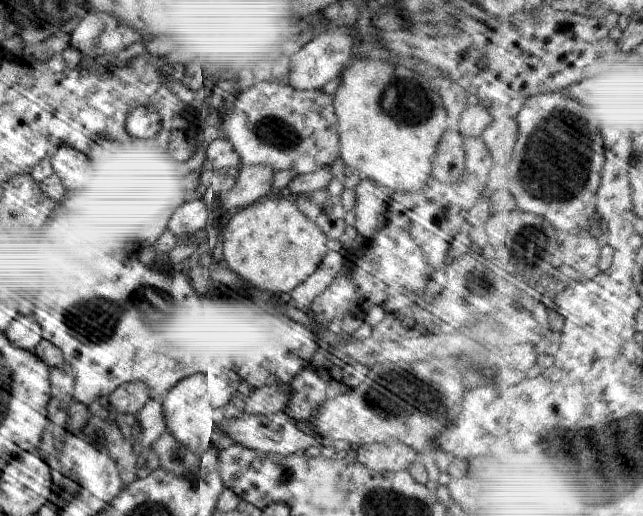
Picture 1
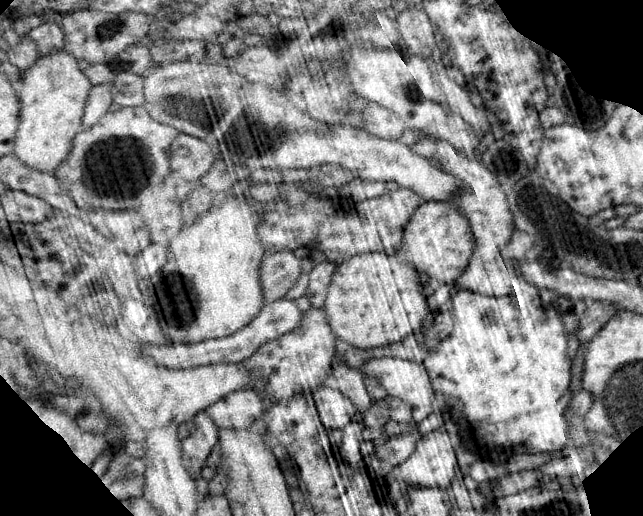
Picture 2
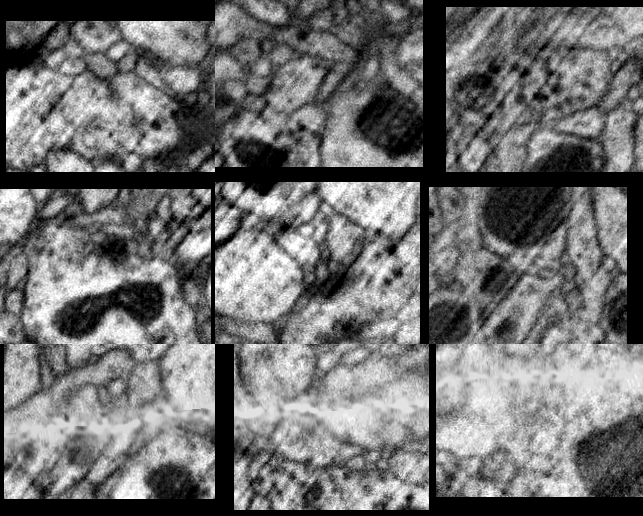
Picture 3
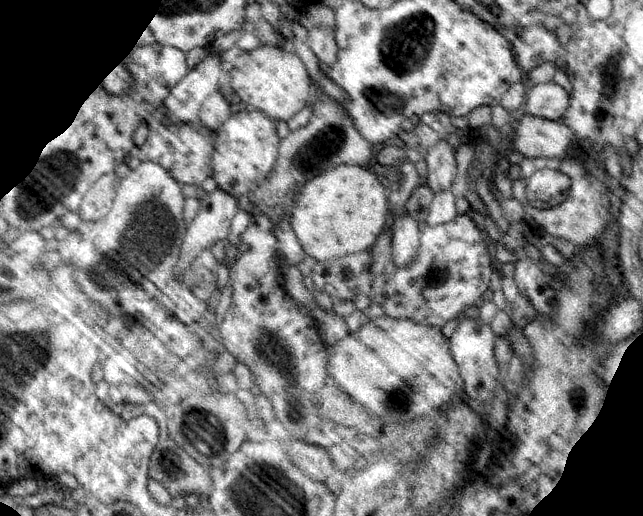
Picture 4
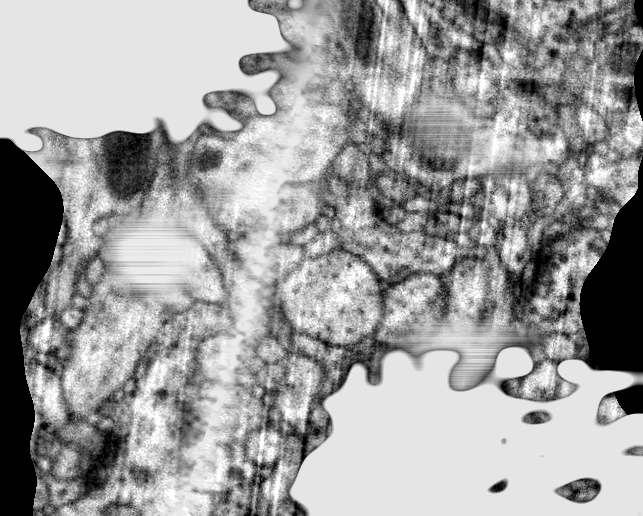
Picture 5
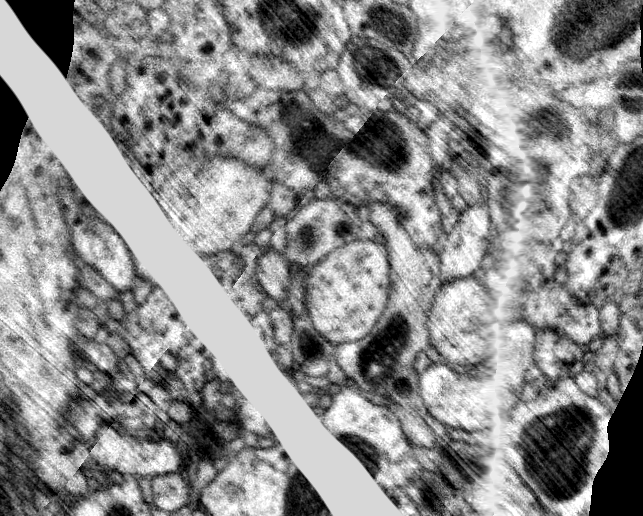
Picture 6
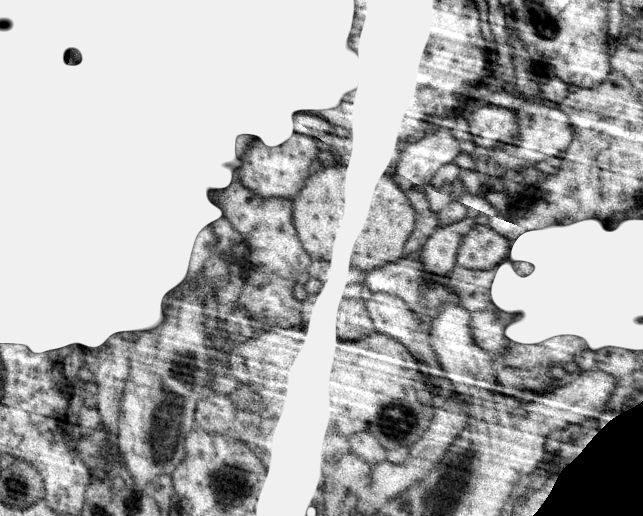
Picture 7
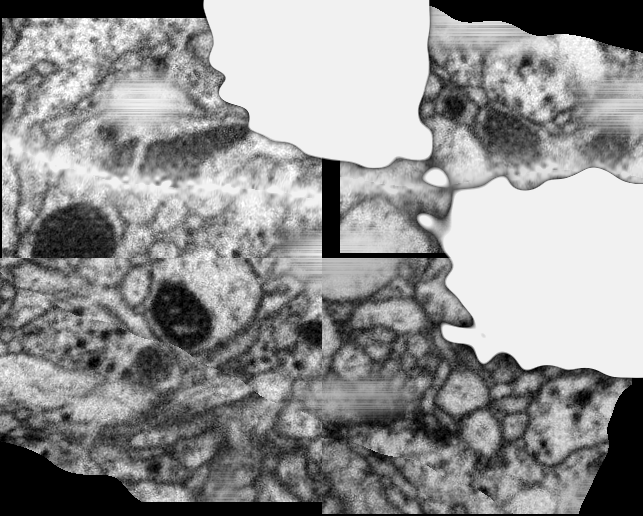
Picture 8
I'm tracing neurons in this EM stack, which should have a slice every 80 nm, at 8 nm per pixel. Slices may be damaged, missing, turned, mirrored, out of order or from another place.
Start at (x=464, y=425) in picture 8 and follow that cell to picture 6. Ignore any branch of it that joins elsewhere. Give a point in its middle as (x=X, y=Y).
(x=170, y=492)

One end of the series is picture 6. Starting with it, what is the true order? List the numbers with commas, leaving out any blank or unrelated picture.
6, 4, 1, 3, 8, 2, 7, 5

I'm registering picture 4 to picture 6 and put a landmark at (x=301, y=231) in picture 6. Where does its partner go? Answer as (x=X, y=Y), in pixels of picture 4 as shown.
(x=362, y=288)

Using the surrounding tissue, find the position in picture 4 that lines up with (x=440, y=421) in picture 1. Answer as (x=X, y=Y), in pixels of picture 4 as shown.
(x=102, y=264)

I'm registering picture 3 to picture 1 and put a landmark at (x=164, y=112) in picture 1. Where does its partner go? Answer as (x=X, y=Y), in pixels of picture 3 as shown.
(x=158, y=112)

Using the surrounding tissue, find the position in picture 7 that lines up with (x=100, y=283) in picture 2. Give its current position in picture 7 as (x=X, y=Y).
(x=401, y=500)

